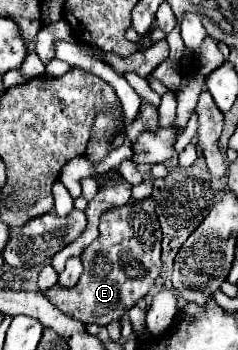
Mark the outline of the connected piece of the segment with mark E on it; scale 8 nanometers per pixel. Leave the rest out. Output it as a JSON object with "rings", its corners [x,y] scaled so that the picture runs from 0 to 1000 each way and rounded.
{"rings":[[[618,563],[609,574],[550,574],[542,586],[441,609],[441,620],[424,620],[408,689],[391,689],[340,723],[340,734],[349,734],[349,786],[332,809],[307,826],[214,820],[206,831],[189,831],[189,843],[239,883],[307,906],[315,917],[399,923],[416,934],[441,934],[466,917],[500,917],[576,860],[592,860],[634,831],[676,774],[676,654],[651,614],[651,580]]]}

